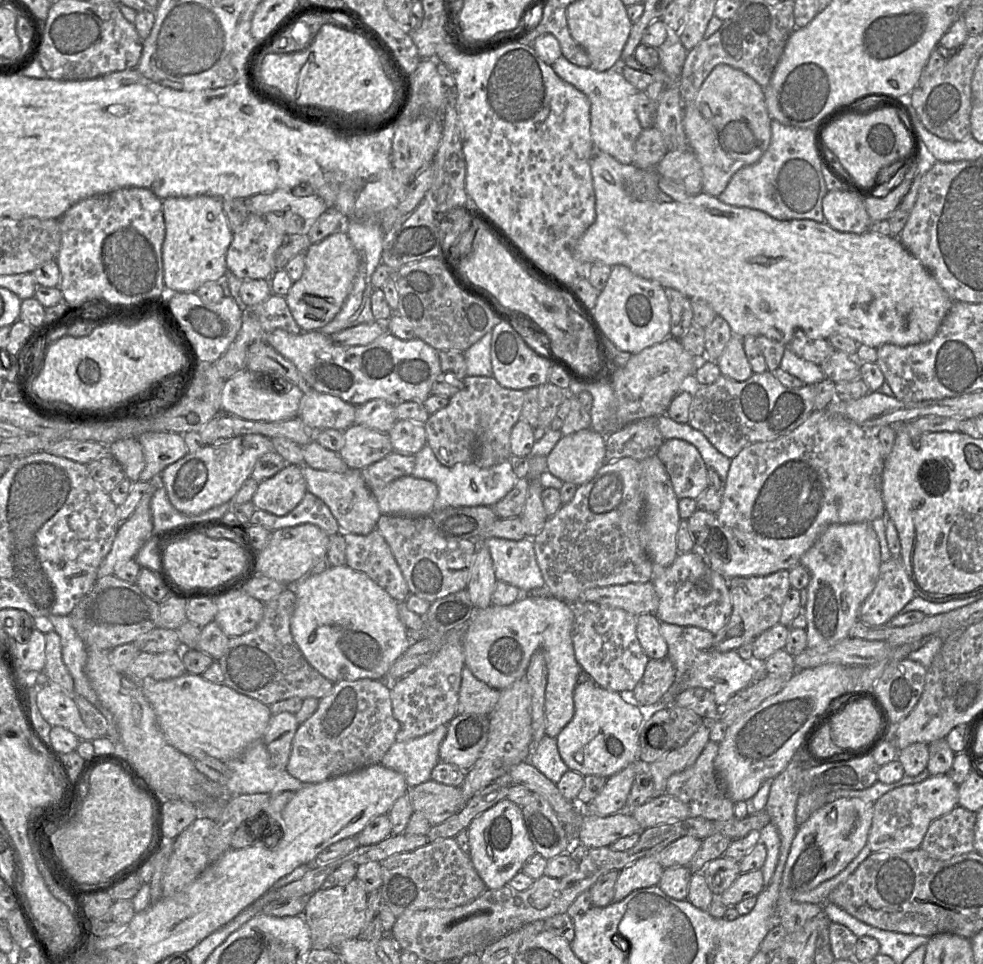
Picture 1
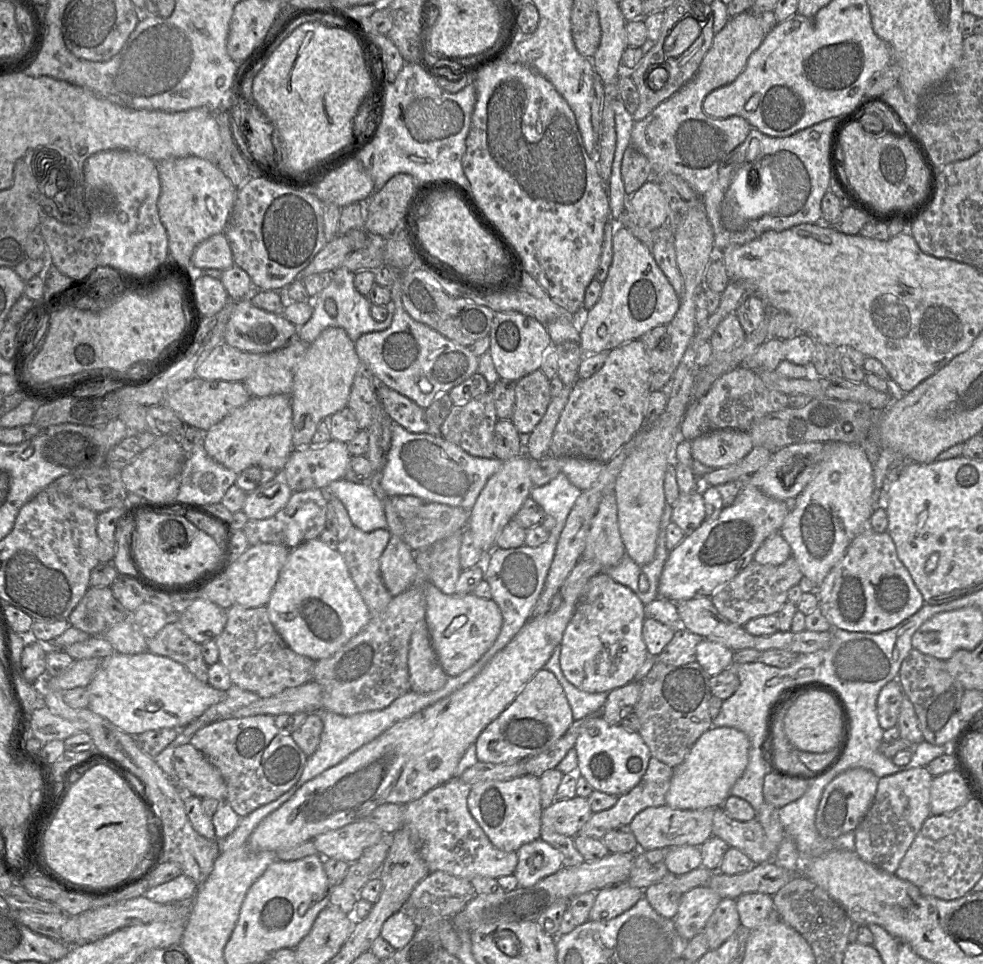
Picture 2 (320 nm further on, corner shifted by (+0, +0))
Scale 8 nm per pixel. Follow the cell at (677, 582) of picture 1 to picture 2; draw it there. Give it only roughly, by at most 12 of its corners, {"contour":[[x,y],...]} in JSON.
{"contour":[[702,639],[696,662],[710,676],[733,664],[733,652]]}

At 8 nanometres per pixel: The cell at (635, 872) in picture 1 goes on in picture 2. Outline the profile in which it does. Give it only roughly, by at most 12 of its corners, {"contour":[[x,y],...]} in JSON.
{"contour":[[626,883],[595,892],[589,920],[609,921],[631,909],[644,890]]}

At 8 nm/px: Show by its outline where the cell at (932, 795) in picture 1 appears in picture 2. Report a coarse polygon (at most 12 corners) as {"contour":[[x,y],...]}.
{"contour":[[926,767],[879,779],[854,830],[864,862],[895,874],[931,815]]}

